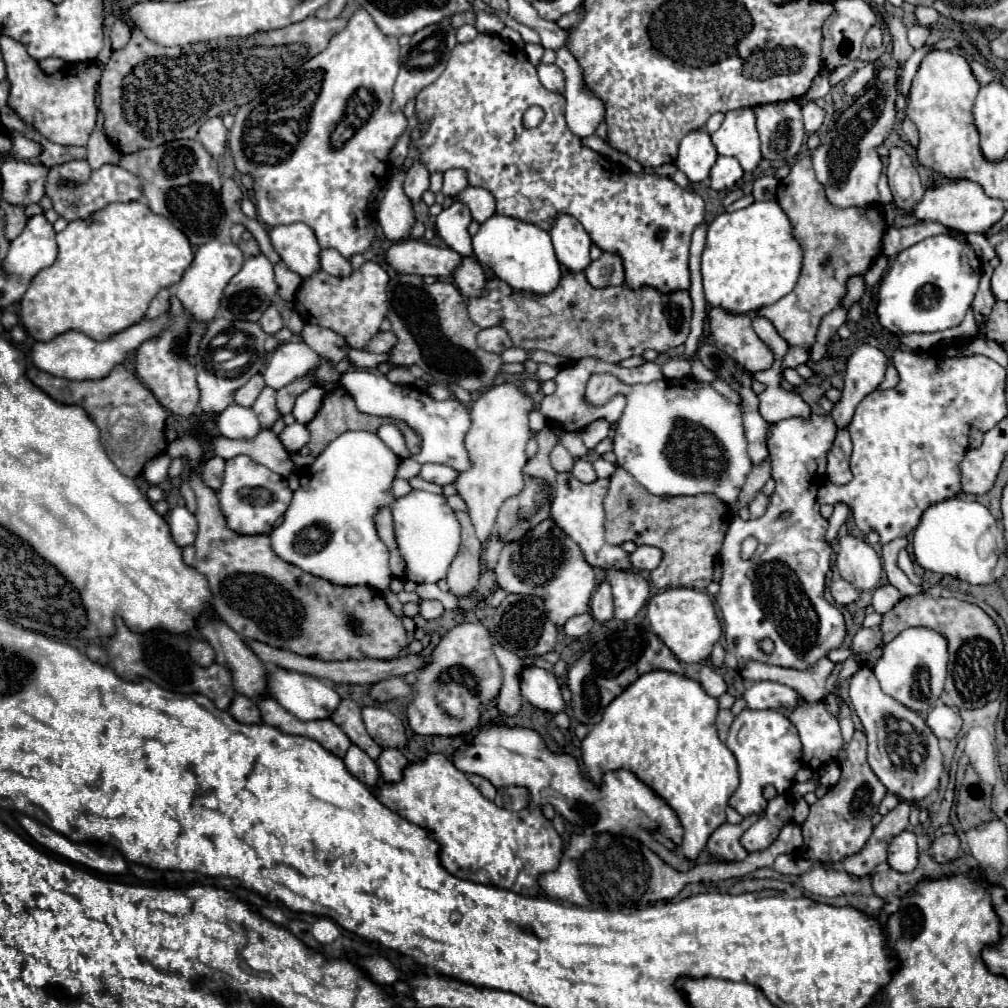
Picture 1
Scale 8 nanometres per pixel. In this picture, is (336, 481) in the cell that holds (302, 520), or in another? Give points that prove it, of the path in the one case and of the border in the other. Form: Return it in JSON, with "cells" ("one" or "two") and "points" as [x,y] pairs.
{"cells":"one","points":[[323,502]]}

